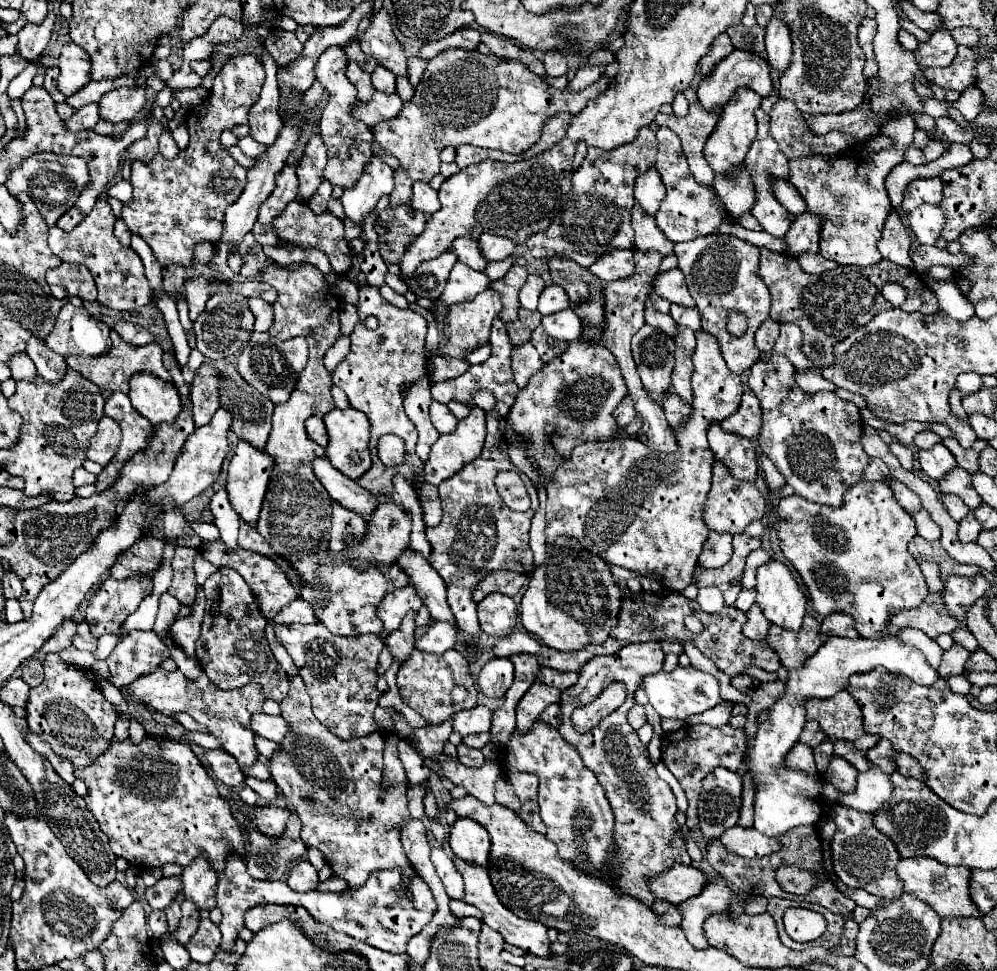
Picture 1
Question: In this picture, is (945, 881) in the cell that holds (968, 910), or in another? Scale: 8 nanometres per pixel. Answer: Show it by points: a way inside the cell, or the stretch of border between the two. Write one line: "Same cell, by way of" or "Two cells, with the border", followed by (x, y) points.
Same cell, by way of (947, 897)

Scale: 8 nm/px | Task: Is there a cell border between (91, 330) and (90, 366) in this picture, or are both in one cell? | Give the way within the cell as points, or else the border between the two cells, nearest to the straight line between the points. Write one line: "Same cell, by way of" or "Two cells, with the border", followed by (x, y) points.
Two cells, with the border (64, 356), (99, 357), (104, 355), (111, 347), (110, 333), (112, 329)

